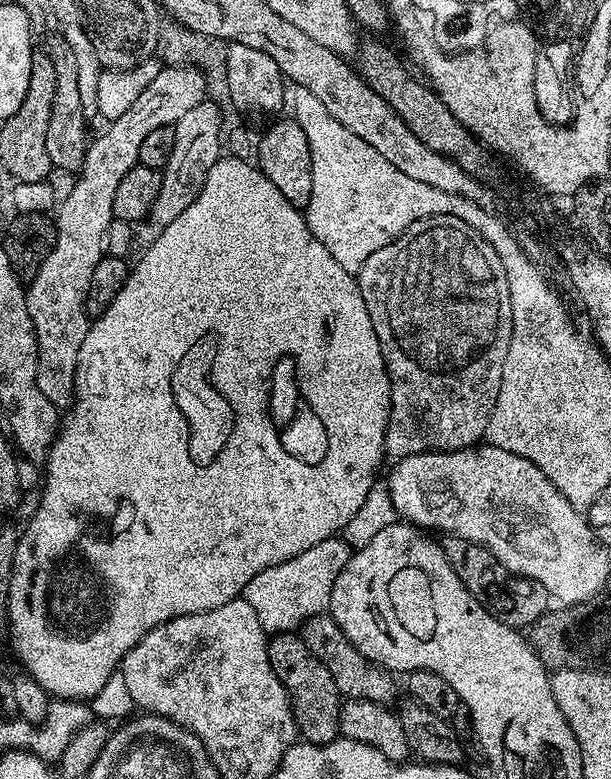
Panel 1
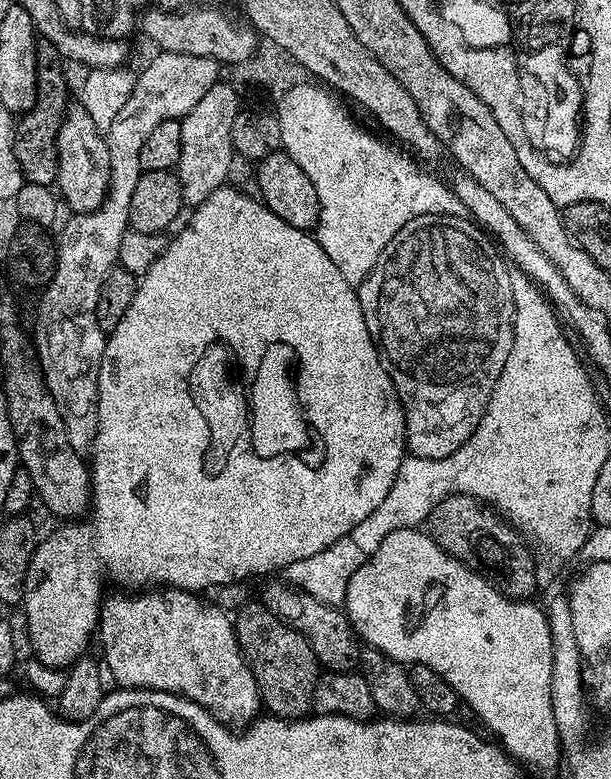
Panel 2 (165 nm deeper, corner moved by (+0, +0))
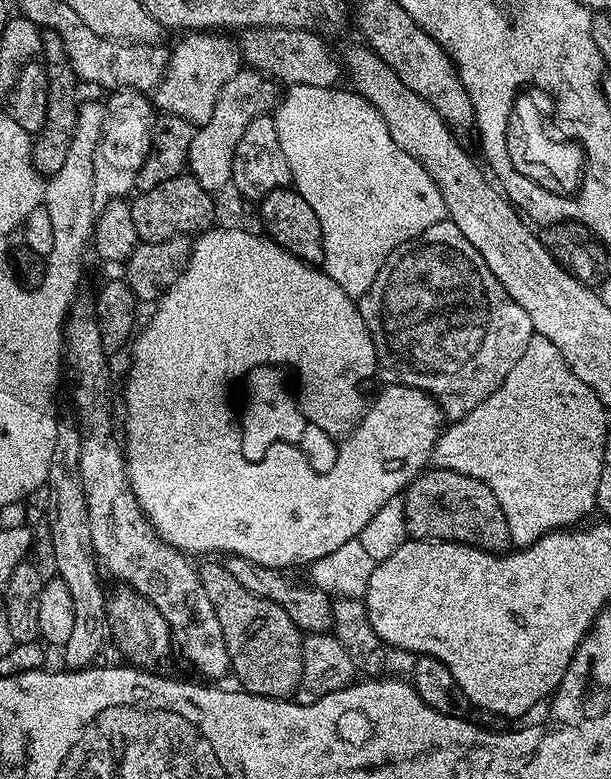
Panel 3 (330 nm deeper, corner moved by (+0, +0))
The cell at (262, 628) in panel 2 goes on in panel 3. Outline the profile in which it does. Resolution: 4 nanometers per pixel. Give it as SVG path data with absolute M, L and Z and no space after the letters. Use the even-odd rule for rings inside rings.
M223 563L208 564L199 569L200 581L218 614L222 626L222 638L232 663L230 672L241 689L255 696L271 700L287 700L293 695L302 678L302 642L300 627L274 602L250 594L224 569Z

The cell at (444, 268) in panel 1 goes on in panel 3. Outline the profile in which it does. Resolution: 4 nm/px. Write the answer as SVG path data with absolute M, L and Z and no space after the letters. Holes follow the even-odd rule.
M447 218L422 230L422 234L406 241L402 247L394 249L384 259L384 265L378 270L370 290L366 290L366 294L359 297L358 307L370 330L370 338L374 342L379 367L381 369L389 368L396 375L393 377L399 383L422 390L432 397L440 407L441 413L452 422L470 414L470 410L474 410L474 406L486 402L486 398L490 398L490 394L494 394L494 390L498 390L498 386L502 386L506 374L510 374L510 370L514 370L514 362L518 362L518 358L522 358L522 350L526 350L526 342L530 342L530 338L534 334L530 314L526 314L526 310L522 310L522 306L518 306L518 302L514 302L514 298L510 298L510 294L506 294L502 282L498 282L498 278L494 278L490 266L486 266L482 254L478 254L478 250L474 250L474 246L470 246L466 234L462 234L462 230L458 230L458 226L454 226Z

